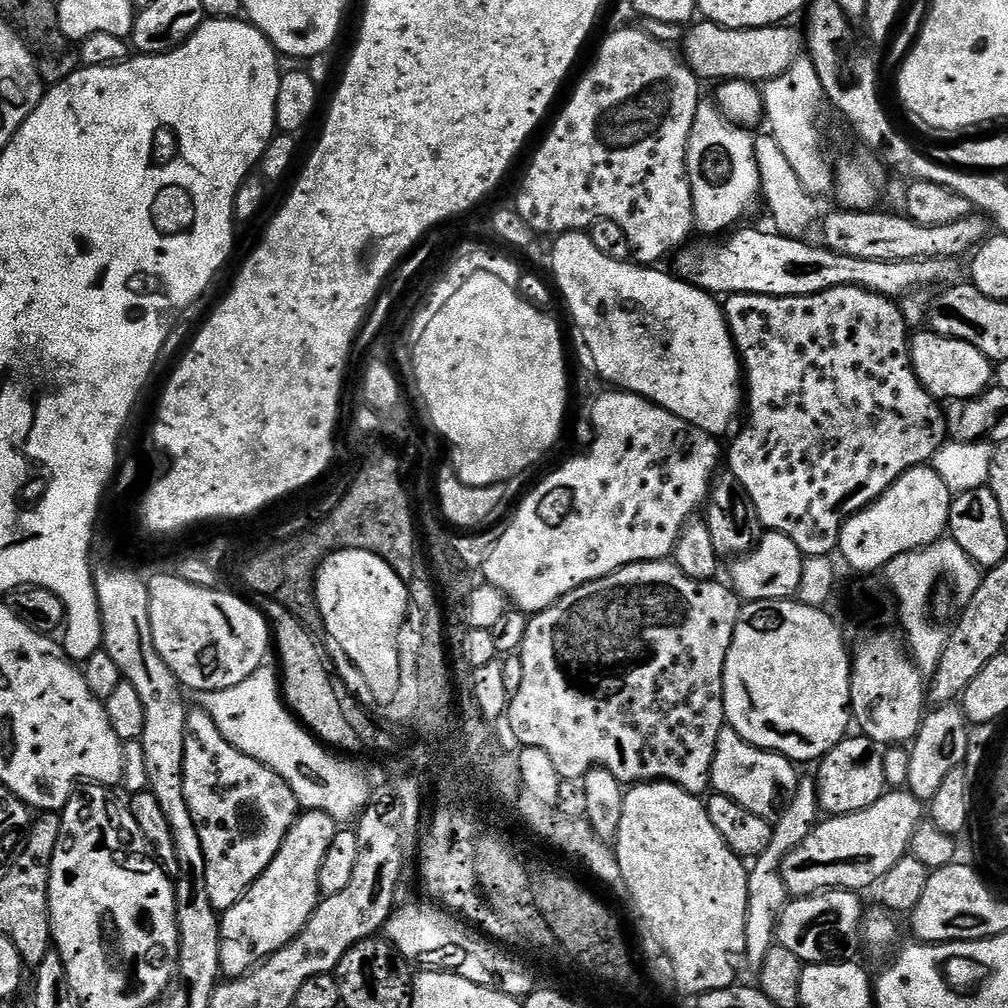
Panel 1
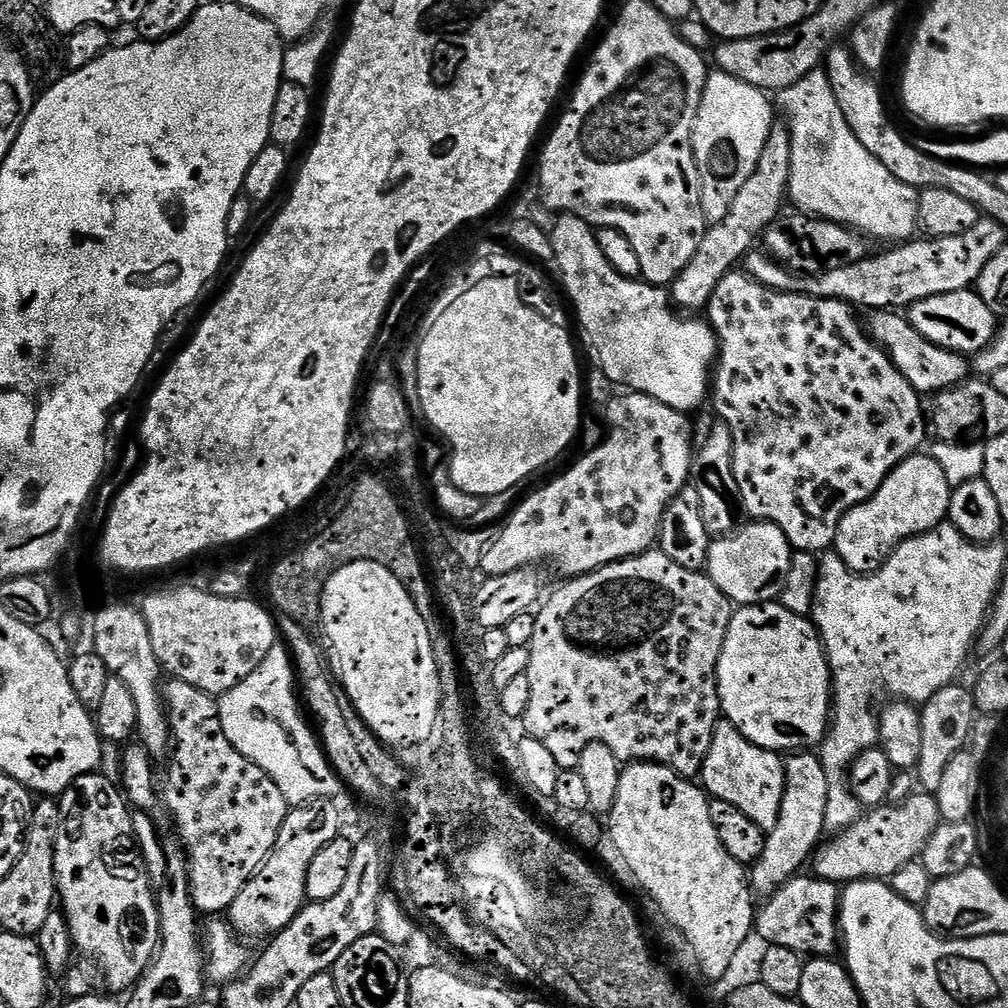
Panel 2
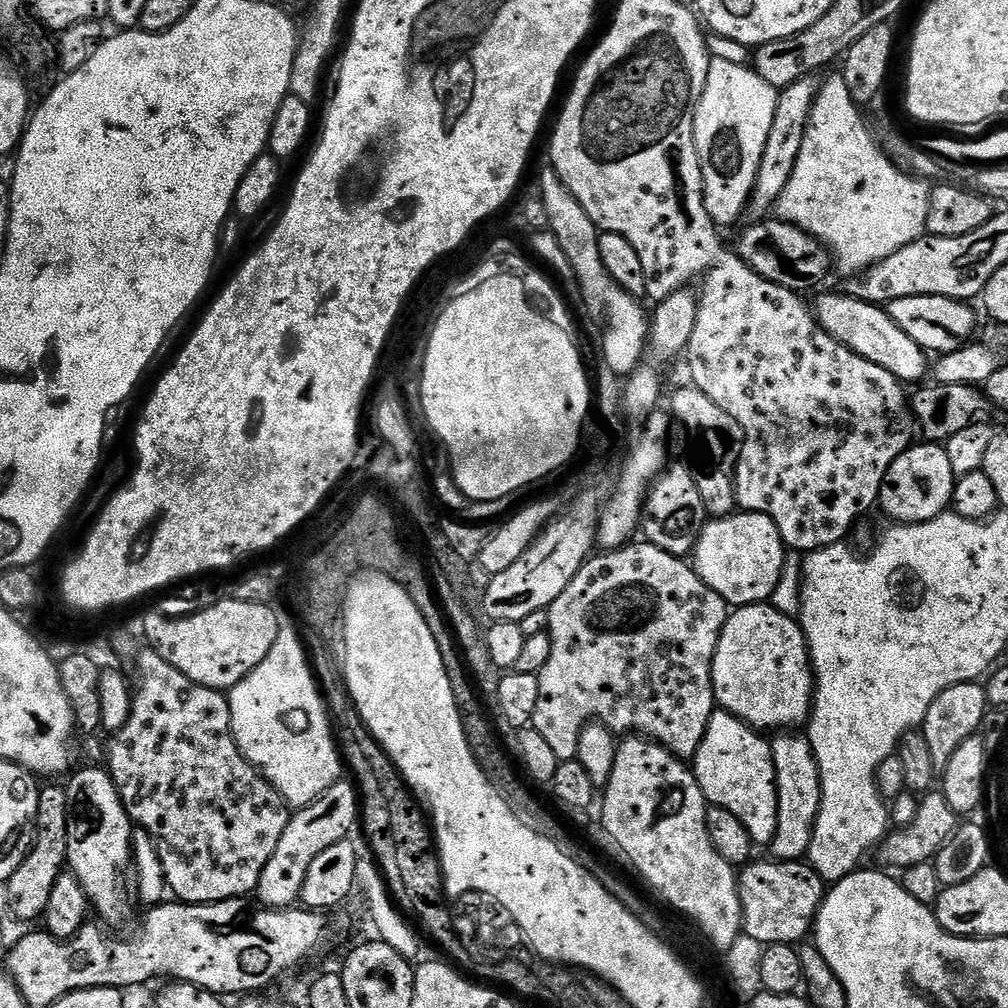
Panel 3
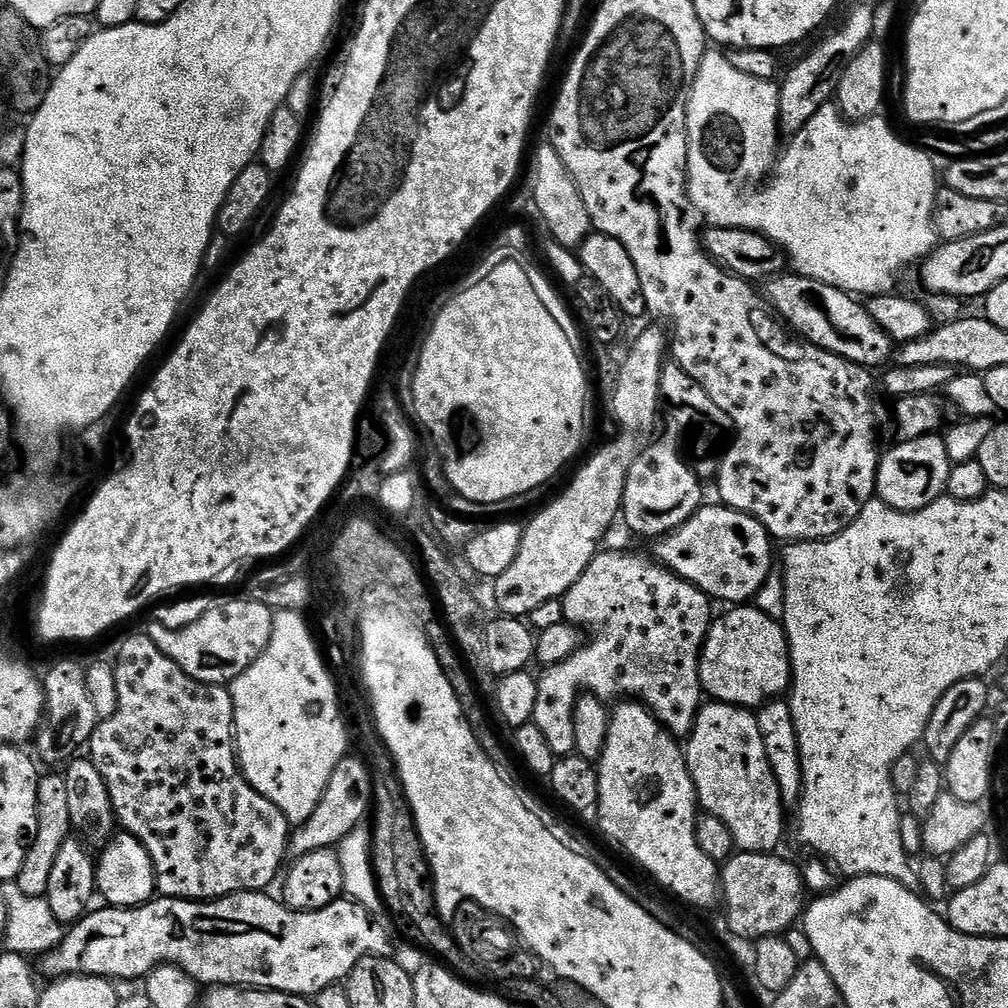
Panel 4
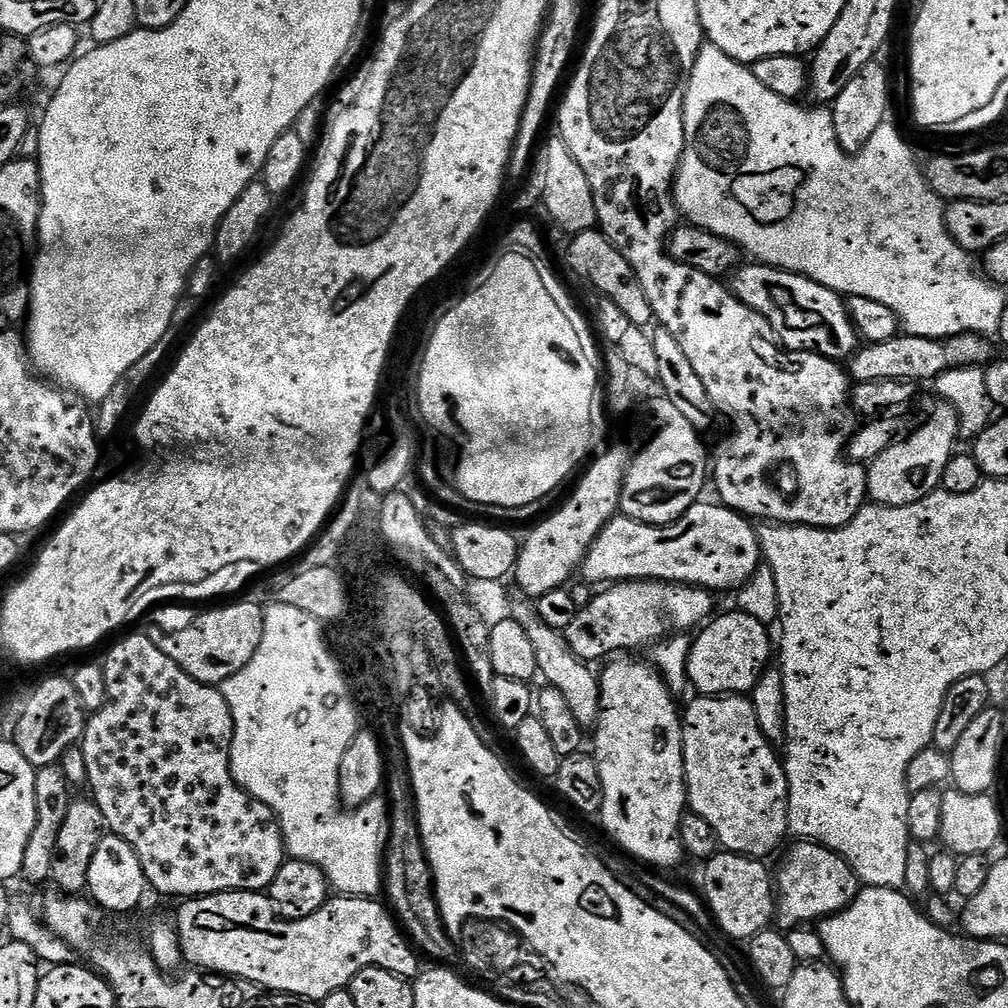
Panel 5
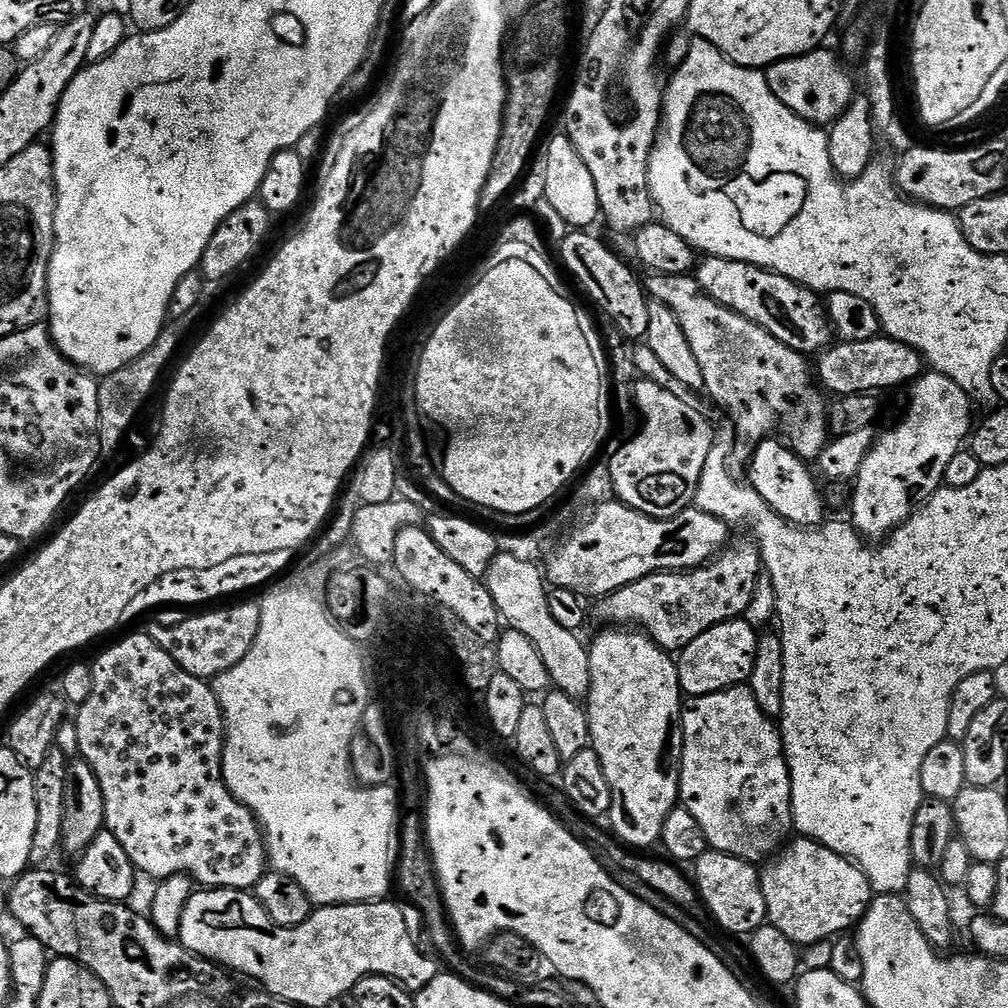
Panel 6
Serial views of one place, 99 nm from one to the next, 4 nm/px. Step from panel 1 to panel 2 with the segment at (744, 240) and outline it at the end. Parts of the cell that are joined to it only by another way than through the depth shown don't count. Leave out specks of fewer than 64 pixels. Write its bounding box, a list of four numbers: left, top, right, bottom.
[746,218,1005,310]

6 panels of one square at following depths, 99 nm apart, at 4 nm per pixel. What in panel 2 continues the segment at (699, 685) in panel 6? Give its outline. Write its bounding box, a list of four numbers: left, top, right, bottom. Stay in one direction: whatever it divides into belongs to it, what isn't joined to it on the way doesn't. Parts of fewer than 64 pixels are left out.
[716,602,832,754]

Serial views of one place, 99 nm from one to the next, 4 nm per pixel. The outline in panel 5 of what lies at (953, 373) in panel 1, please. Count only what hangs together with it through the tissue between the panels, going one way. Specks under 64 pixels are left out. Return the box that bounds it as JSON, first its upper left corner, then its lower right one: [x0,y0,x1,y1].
[730,262,858,362]

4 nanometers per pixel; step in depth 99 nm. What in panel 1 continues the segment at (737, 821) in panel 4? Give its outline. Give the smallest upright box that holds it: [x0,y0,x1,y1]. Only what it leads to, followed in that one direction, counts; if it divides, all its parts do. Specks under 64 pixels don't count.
[712,726,801,822]

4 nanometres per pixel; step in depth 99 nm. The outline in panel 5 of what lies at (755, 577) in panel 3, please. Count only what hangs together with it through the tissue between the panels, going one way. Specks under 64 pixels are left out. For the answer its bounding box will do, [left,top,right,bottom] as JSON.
[578,502,762,593]

